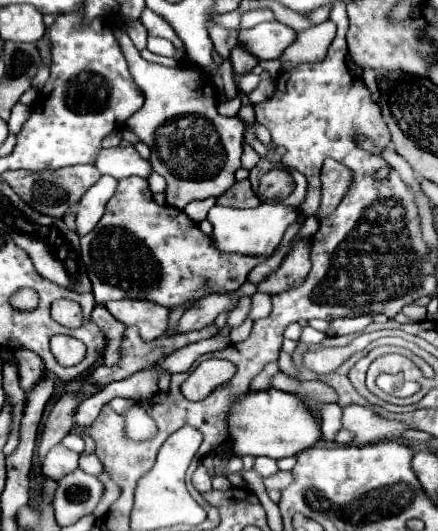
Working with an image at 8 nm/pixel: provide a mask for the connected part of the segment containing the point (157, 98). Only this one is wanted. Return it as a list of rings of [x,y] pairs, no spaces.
[[[115,29],[115,33],[129,63],[129,73],[145,95],[143,107],[129,117],[127,129],[149,145],[151,165],[167,181],[167,203],[185,209],[191,201],[221,197],[235,183],[235,171],[241,167],[245,125],[239,117],[223,117],[217,113],[217,93],[213,85],[207,85],[211,77],[203,69],[191,65],[169,69],[149,63],[139,55],[123,29]]]

